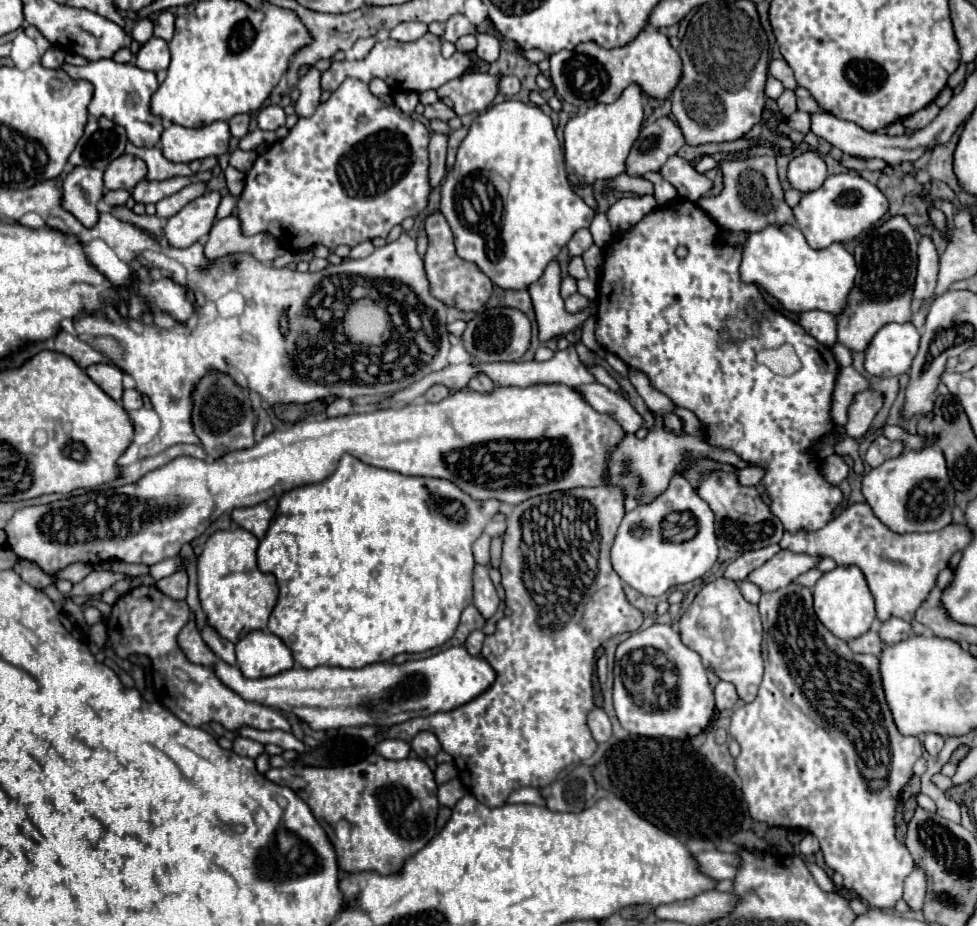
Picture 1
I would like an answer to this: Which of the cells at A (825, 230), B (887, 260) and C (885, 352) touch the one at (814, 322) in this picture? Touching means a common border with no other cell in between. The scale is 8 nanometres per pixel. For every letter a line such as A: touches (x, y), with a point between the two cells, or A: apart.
A: apart
B: touches (836, 328)
C: apart

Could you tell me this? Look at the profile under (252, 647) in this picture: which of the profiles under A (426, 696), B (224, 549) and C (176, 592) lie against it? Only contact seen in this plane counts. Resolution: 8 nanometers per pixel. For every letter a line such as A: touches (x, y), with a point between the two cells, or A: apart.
A: touches (261, 677)
B: touches (249, 632)
C: apart

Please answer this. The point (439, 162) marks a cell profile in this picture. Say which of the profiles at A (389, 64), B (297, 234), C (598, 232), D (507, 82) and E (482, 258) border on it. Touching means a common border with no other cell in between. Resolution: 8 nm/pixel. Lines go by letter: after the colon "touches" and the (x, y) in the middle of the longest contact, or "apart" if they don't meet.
A: apart
B: touches (428, 162)
C: apart
D: apart
E: touches (443, 178)

